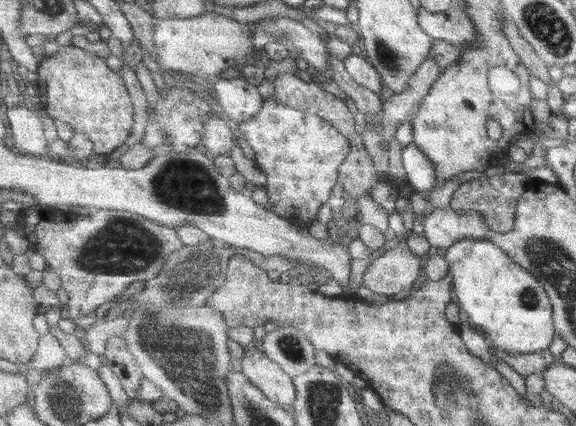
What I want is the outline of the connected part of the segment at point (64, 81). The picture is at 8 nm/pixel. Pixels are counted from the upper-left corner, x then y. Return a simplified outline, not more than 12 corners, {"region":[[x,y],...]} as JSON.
{"region":[[68,45],[39,64],[42,107],[106,155],[135,107],[107,60]]}

